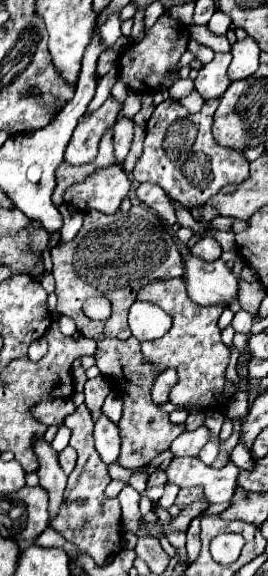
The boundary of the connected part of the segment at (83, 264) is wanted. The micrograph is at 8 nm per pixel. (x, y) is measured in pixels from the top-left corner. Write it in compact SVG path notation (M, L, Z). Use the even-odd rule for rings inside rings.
M134 205L128 213L116 211L114 215L104 215L100 211L86 211L84 223L78 231L78 235L68 241L60 243L52 249L52 261L54 261L54 279L56 279L56 297L58 297L58 311L70 319L76 321L78 331L94 341L106 339L106 337L116 337L116 339L128 339L130 337L130 327L128 327L128 309L136 301L138 291L156 281L156 279L174 279L182 275L182 257L176 249L174 237L170 227L156 215L146 205ZM94 295L104 295L112 301L112 317L108 321L92 321L82 313L82 303L88 297Z

